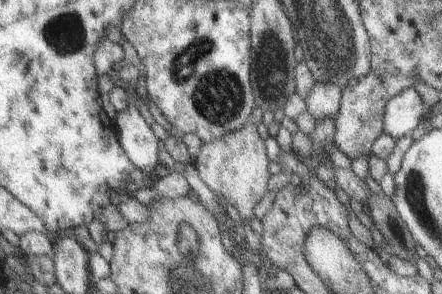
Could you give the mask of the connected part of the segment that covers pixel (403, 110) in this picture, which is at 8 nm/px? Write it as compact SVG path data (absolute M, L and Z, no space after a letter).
M413 87L403 88L393 96L382 111L382 133L398 137L410 134L426 111Z

